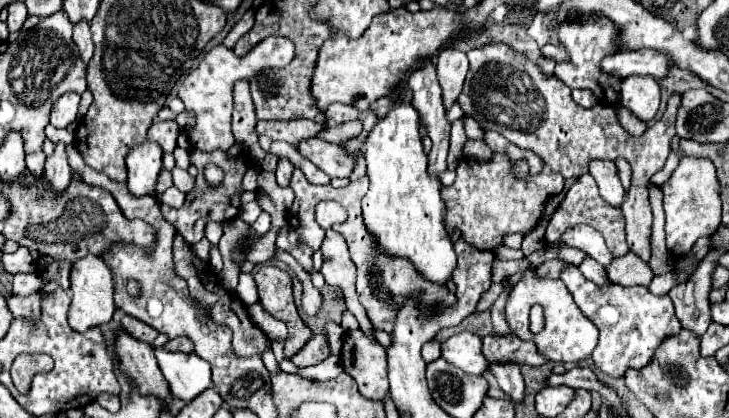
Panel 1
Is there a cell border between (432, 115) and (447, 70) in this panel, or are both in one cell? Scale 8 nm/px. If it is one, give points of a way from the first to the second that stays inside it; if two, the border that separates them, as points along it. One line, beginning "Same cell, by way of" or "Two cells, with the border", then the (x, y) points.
Two cells, with the border (434, 60), (435, 67), (437, 70), (438, 82), (440, 83), (440, 88), (442, 89), (443, 103), (446, 105), (447, 109)

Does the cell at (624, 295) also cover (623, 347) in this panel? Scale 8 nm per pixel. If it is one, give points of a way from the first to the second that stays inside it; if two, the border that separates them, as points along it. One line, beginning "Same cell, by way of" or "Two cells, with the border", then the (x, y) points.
Same cell, by way of (622, 324), (613, 341)

